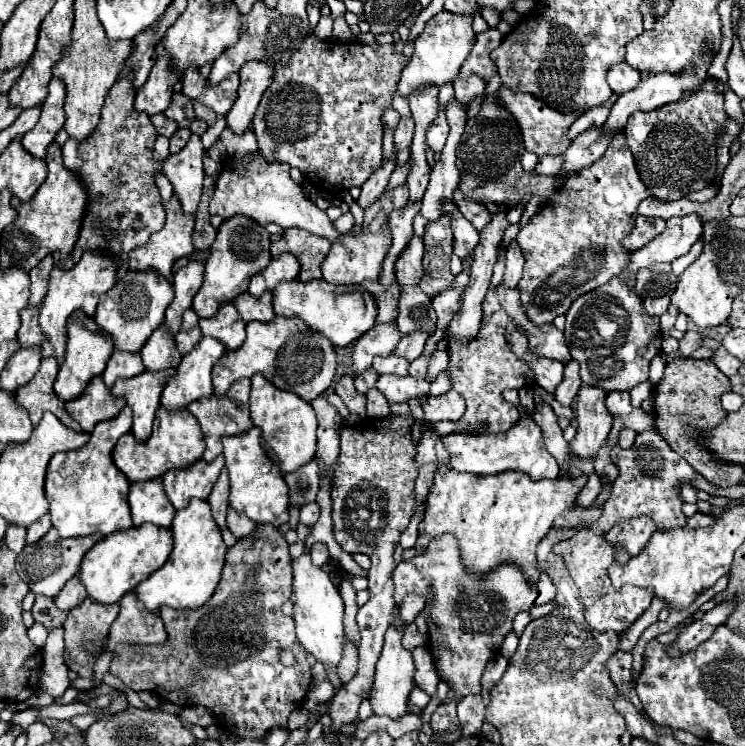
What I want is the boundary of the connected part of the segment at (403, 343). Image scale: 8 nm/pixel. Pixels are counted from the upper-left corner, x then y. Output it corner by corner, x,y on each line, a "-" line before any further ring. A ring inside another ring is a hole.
412,332
412,336
408,336
408,338
404,336
404,338
398,342
398,348
394,350
394,354
400,356
400,358
406,358
408,362
416,360
416,356
422,354
428,336
430,336
428,332

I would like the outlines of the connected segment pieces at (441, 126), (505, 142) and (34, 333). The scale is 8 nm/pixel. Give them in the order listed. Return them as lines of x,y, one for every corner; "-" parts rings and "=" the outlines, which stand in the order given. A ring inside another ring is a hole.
440,110
436,124
432,124
432,128
428,128
428,146
434,150
434,154
440,154
444,144
446,144
446,136
448,136
448,124
446,124
446,114
=
486,94
480,114
468,118
462,140
456,150
456,166
460,170
460,188
464,196
474,202
480,202
482,206
486,206
486,202
494,202
506,204
508,208
518,206
528,194
550,198
556,190
556,178
526,172
520,166
522,154
524,144
520,128
516,128
516,122
504,112
504,108
500,108
496,98
492,94
=
38,306
26,308
22,316
22,326
18,330
18,344
20,348
32,348
40,346
42,342
44,336
40,336
40,326
38,326

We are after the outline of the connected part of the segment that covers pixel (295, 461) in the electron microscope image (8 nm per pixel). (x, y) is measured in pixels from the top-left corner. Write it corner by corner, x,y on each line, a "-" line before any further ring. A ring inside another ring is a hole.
252,376
252,392
250,392
250,418
256,428
262,430
262,446
268,450
268,456
280,466
280,472
296,472
300,466
310,462
316,454
316,414
312,412
312,406
304,400
300,400
296,394
290,394
286,390
278,390
276,386
270,386
264,376

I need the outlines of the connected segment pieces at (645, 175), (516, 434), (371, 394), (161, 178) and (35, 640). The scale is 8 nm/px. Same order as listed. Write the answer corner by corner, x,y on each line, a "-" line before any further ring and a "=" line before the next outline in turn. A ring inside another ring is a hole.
710,82
688,100
664,104
664,108
656,108
656,112
632,114
624,134
650,196
672,202
710,186
716,178
718,136
726,120
724,96
716,94
716,84
=
520,418
514,428
500,434
490,436
468,436
460,432
452,432
442,438
444,448
450,454
450,464
458,472
468,472
476,476
492,476
502,474
508,470
518,470
528,474
532,480
544,480
544,478
558,478
560,468
552,454
548,454
542,432
538,424
532,418
=
370,388
366,398
368,398
368,416
370,418
386,418
386,416
390,416
390,406
384,400
384,396
380,396
380,392
376,388
=
158,174
158,176
156,176
156,184
158,186
162,200
164,202
168,202
168,200
170,200
174,194
172,184
168,178
162,174
=
34,624
30,630
28,630
28,638
32,644
36,644
38,648
42,648
46,644
46,638
48,638
48,632
42,624

